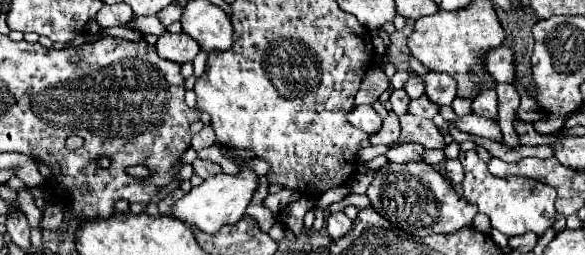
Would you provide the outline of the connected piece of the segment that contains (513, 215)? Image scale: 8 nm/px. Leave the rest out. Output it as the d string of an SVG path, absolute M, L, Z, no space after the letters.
M467 150L459 154L459 162L465 168L465 180L463 180L463 196L469 204L475 204L479 212L487 214L491 220L491 226L505 236L517 236L525 232L535 232L537 236L543 236L547 228L555 222L555 196L557 190L535 182L531 178L523 176L511 176L511 178L497 178L487 170L487 164L477 156L475 150Z

